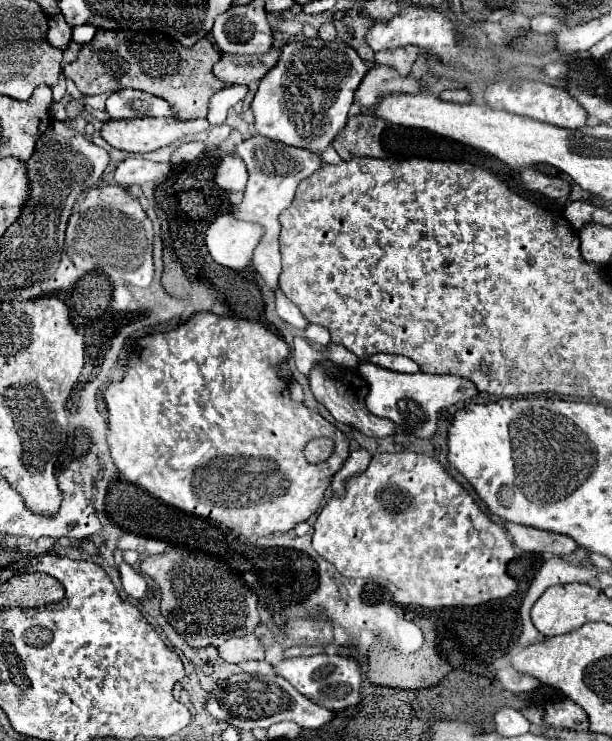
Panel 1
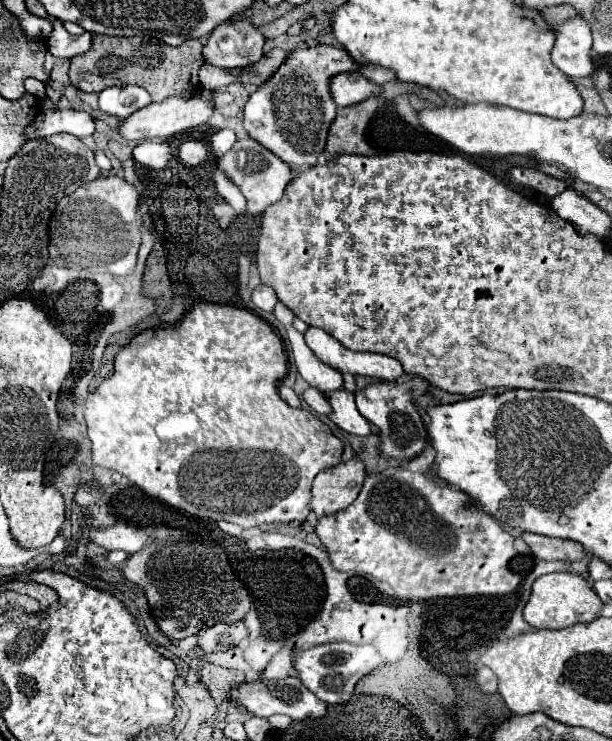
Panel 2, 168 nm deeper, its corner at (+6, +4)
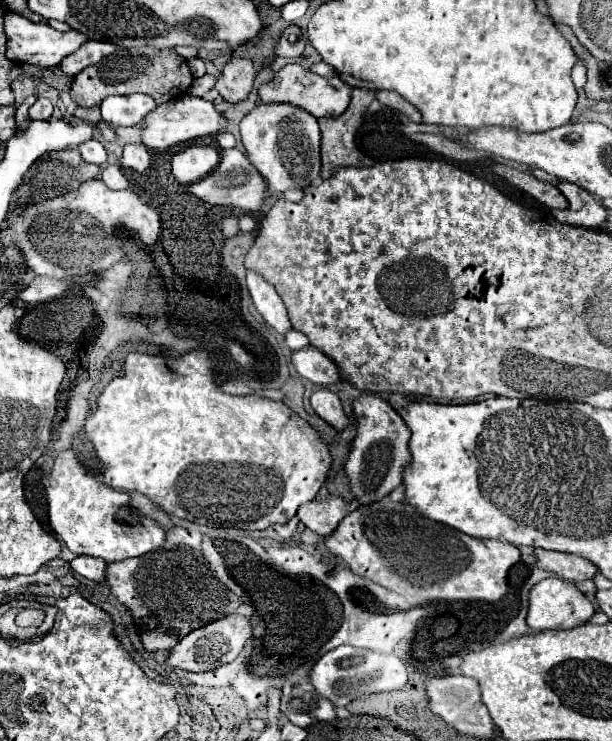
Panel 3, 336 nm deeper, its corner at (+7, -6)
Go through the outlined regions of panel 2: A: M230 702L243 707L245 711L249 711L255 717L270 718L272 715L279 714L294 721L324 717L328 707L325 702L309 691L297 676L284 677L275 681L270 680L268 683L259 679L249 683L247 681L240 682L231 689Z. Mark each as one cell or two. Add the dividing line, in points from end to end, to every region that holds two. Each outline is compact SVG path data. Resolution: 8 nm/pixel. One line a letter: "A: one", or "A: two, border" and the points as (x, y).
A: one

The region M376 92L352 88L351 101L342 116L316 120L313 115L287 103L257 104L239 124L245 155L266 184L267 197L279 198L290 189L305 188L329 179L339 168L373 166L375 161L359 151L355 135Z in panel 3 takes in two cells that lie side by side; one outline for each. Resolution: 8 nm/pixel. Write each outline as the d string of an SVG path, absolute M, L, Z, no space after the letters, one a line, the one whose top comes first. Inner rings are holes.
M352 88L351 101L342 116L326 117L318 119L320 127L320 155L321 155L321 180L329 179L339 168L349 166L373 166L375 161L365 156L365 152L359 151L355 144L355 135L363 123L363 116L368 106L375 100L376 92L364 88Z
M271 103L257 104L256 108L251 109L243 118L239 124L239 132L246 149L245 155L264 178L268 198L279 198L284 196L289 189L303 189L305 186L321 182L321 133L318 120L313 118L313 115L287 103Z

